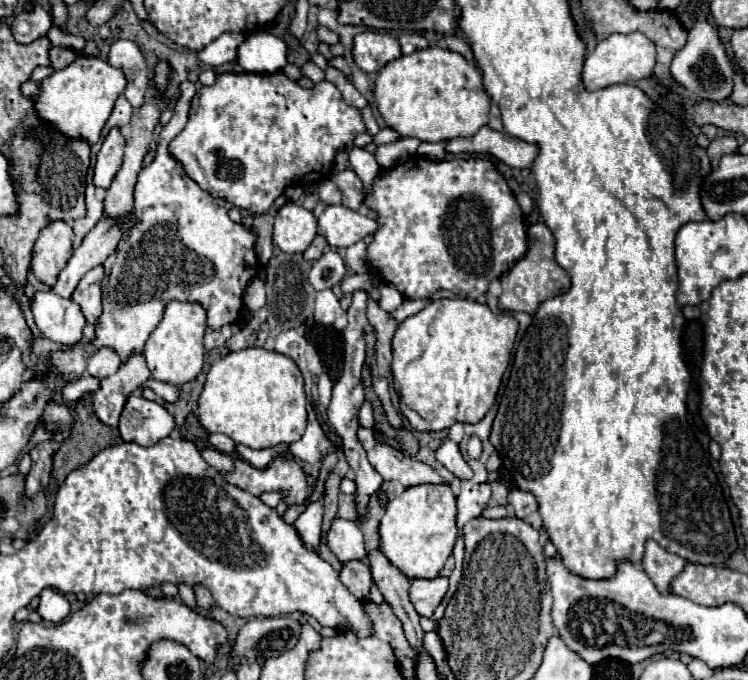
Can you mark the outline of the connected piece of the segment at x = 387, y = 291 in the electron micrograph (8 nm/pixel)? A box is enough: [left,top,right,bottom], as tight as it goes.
[379,283,403,311]

